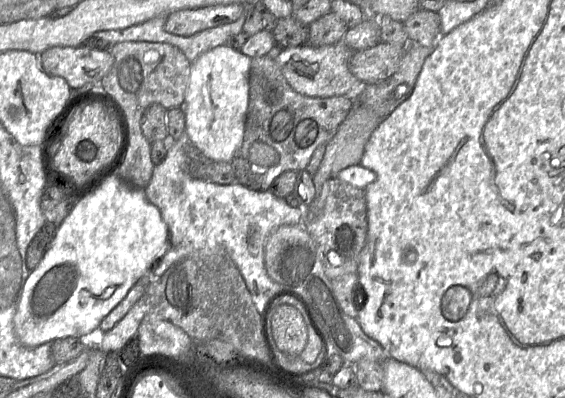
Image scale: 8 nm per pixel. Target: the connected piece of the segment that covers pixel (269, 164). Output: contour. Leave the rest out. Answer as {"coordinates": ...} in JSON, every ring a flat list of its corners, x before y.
{"coordinates":[[273,57,252,58,244,137,231,161,237,182,255,191,268,191,283,172,306,170,316,148,333,138,354,105,348,96,302,95,288,84]]}

